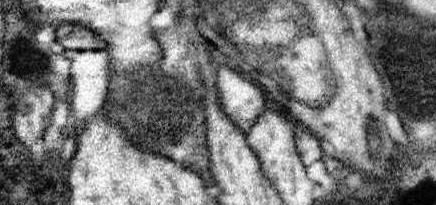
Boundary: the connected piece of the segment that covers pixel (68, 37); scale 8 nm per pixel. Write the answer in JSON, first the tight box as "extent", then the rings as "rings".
{"extent":[54,23,106,51],"rings":[[[60,23],[56,33],[54,33],[56,41],[62,43],[64,49],[72,51],[102,51],[106,49],[106,43],[94,35],[92,31],[84,29],[84,27],[74,27],[72,23]]]}

